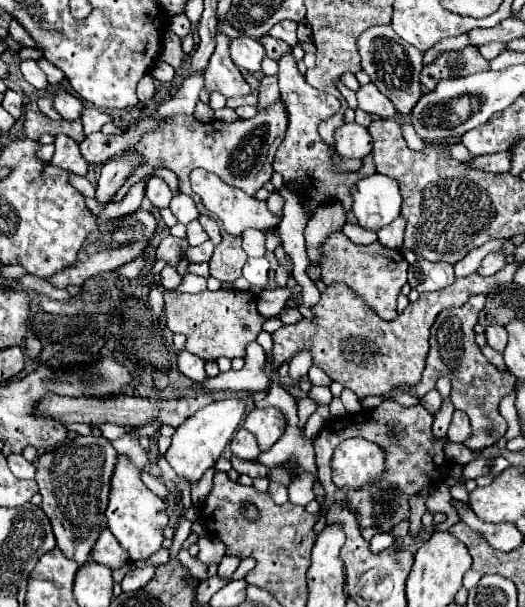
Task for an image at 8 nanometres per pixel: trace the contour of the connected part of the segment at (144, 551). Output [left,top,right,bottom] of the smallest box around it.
[106,456,168,560]

